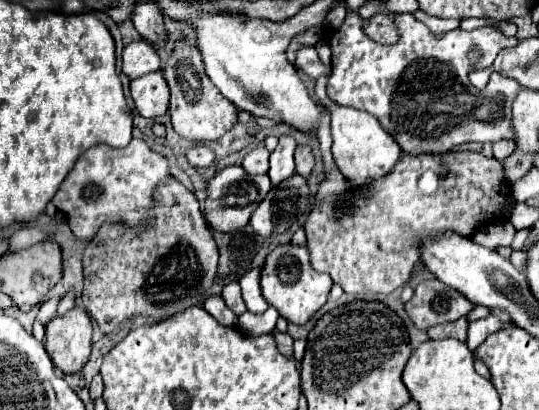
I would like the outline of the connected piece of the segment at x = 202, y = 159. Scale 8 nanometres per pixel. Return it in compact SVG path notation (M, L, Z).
M195 146L195 148L189 148L187 152L185 152L185 156L187 156L187 162L191 164L191 166L195 166L195 168L199 168L199 166L209 166L211 162L213 162L213 150L209 148L209 146Z

